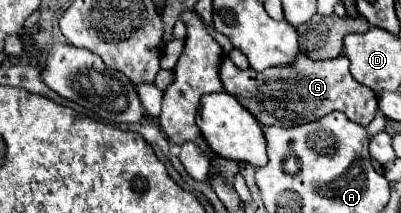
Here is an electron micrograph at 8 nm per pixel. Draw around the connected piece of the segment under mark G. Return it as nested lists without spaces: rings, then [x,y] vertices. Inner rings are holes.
[[[304,53],[298,55],[298,63],[292,67],[272,67],[262,73],[254,69],[238,69],[228,57],[220,65],[220,79],[224,89],[234,95],[240,105],[244,105],[262,125],[294,127],[308,121],[316,121],[330,111],[342,111],[348,119],[368,125],[376,111],[376,93],[366,85],[360,85],[348,69],[350,61],[346,57],[312,61]]]

